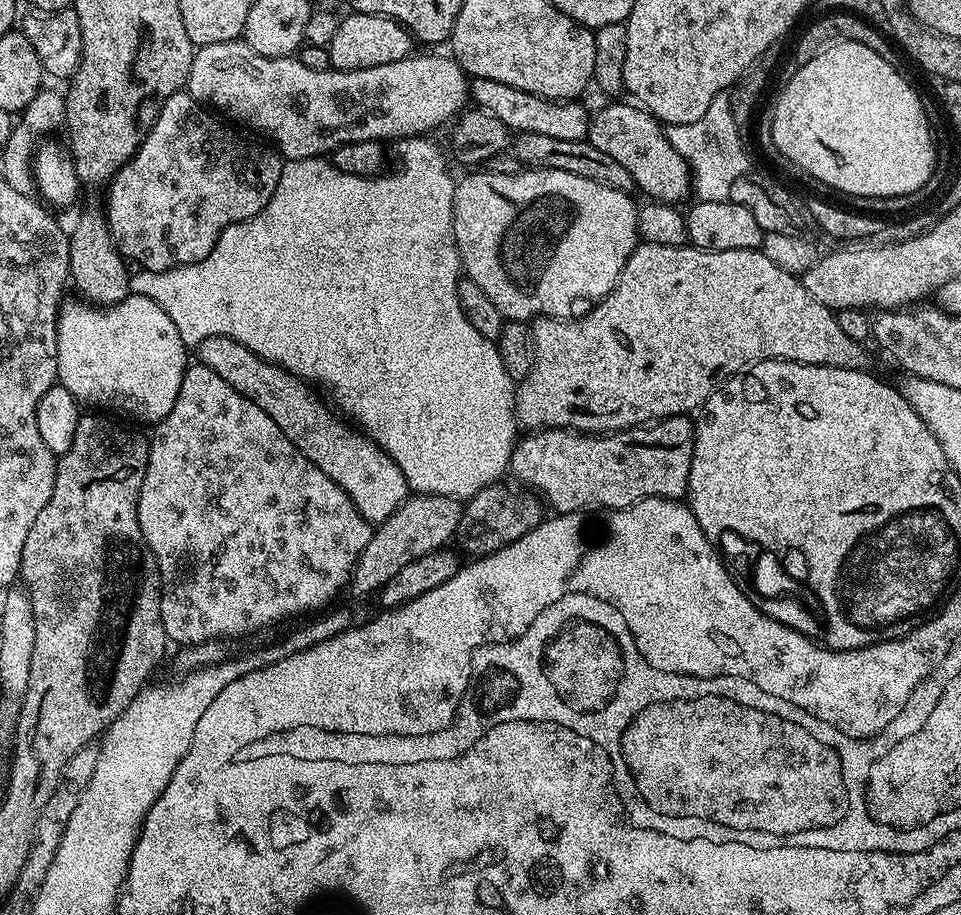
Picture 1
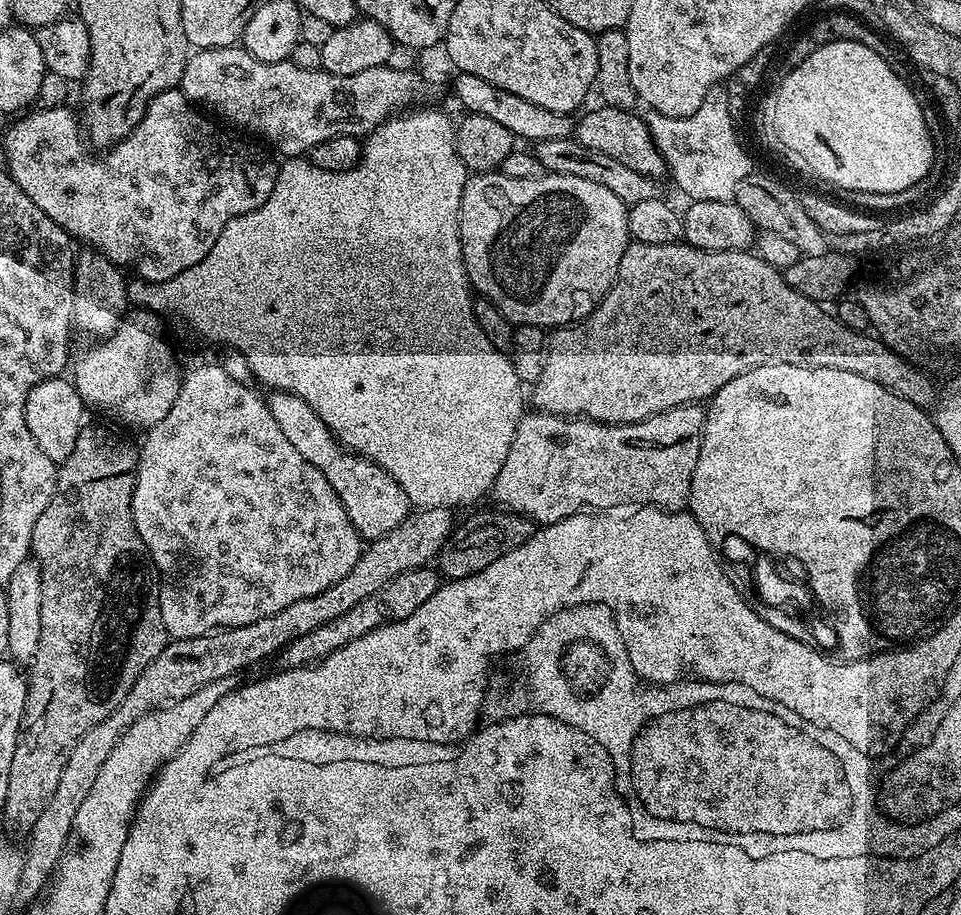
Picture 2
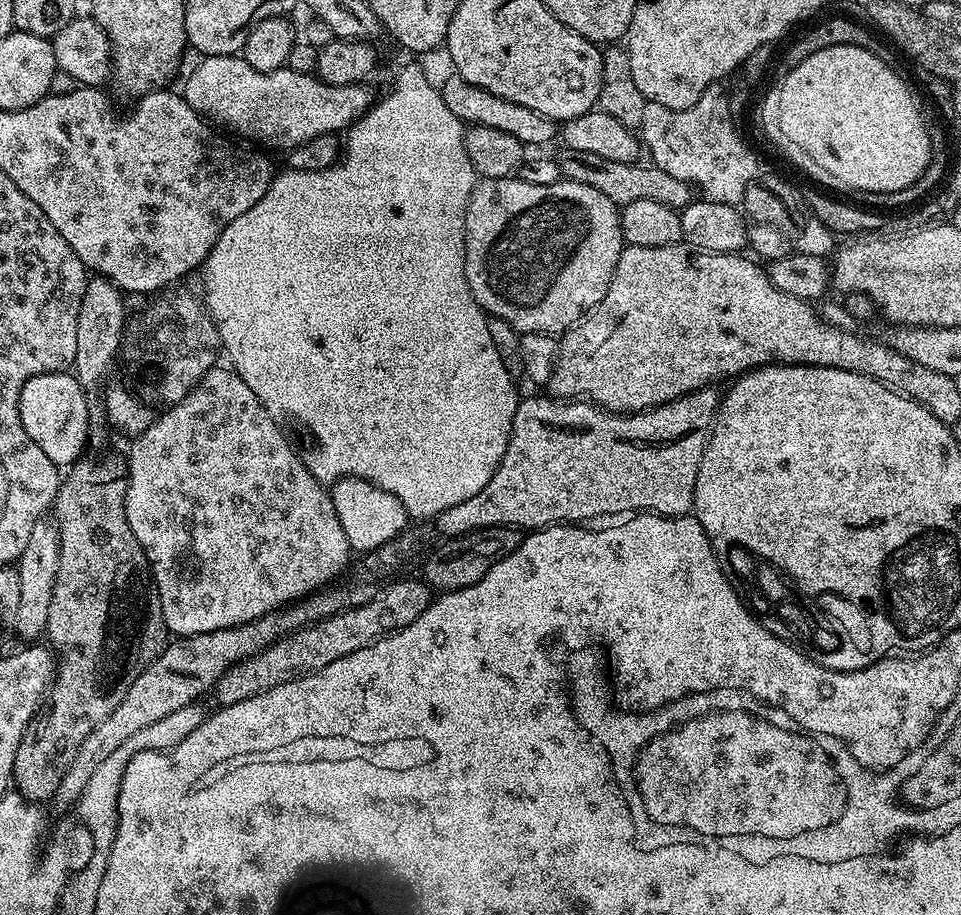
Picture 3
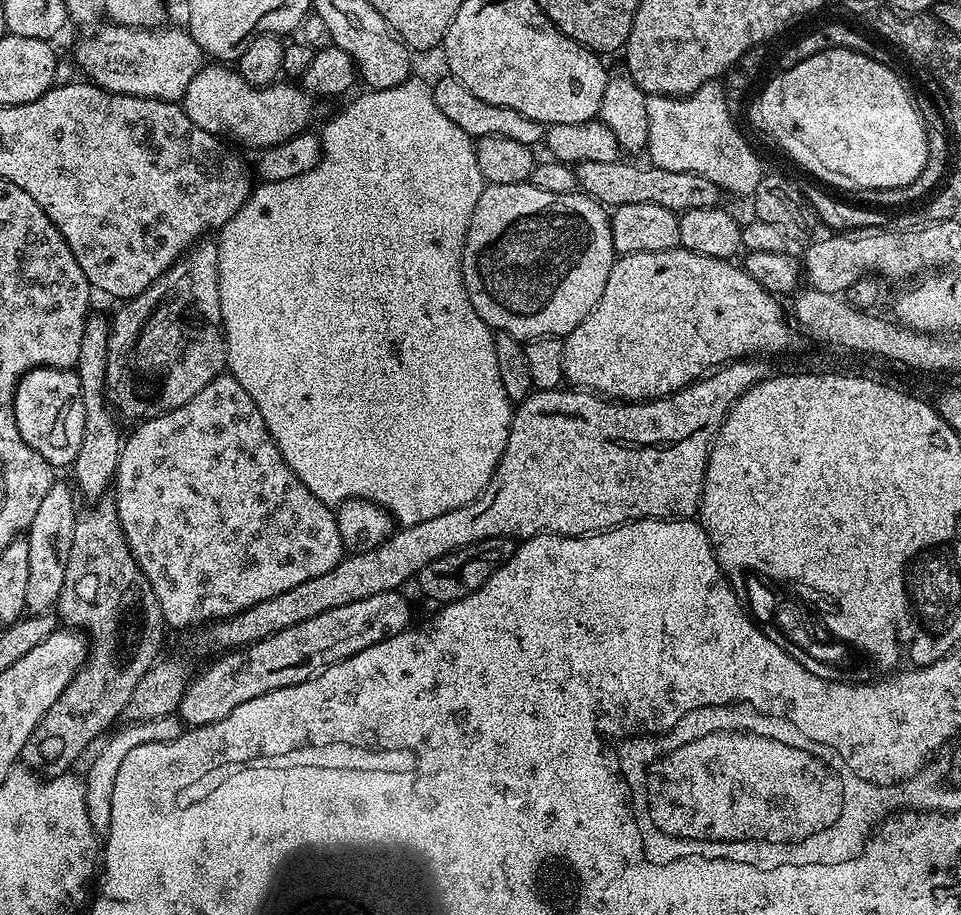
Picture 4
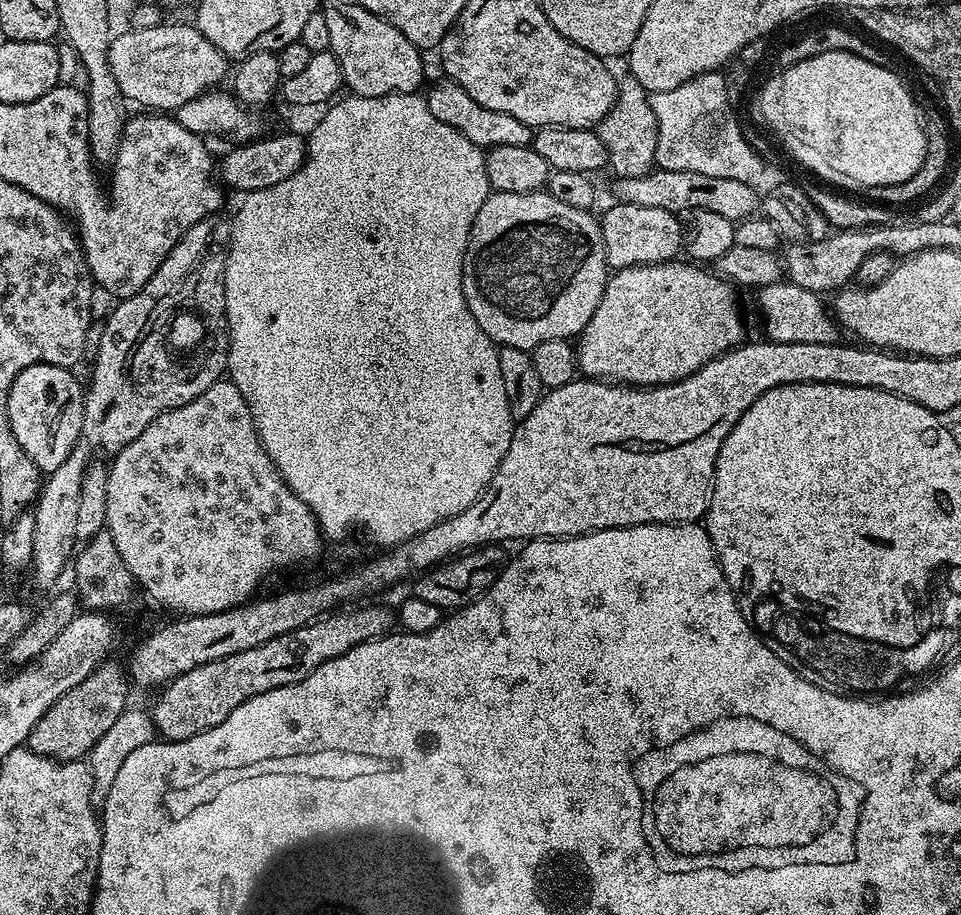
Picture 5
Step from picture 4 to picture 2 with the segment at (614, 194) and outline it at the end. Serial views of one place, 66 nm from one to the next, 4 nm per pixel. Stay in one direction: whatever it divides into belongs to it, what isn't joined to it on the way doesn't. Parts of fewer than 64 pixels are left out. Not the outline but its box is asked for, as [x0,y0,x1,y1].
[534,136,661,206]

